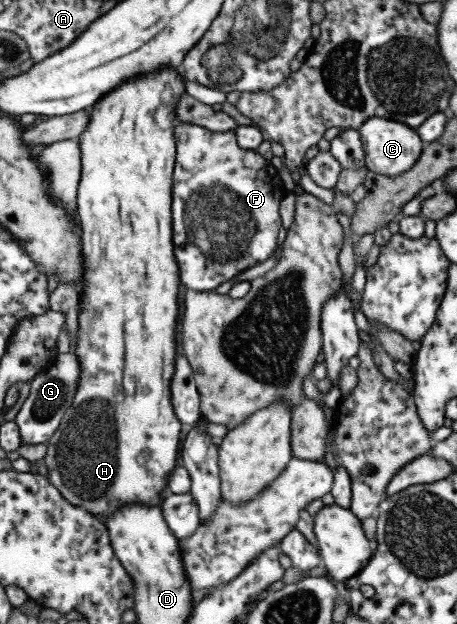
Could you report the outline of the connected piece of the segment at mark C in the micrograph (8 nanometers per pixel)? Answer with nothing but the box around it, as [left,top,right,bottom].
[360,118,424,176]

